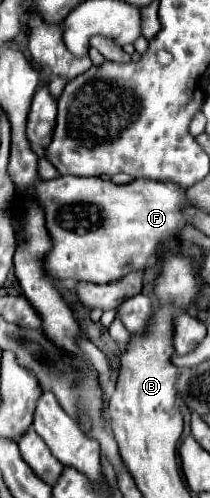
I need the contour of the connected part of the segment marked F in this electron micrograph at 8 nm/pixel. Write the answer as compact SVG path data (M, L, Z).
M58 176L54 180L38 180L34 184L34 200L44 210L48 236L52 248L44 258L44 270L56 280L72 278L76 282L106 284L122 278L132 270L144 270L154 266L158 260L158 248L164 240L174 238L188 220L182 216L180 208L186 206L184 190L176 184L162 184L146 178L132 180L130 184L118 186L102 178L82 178L82 176Z

